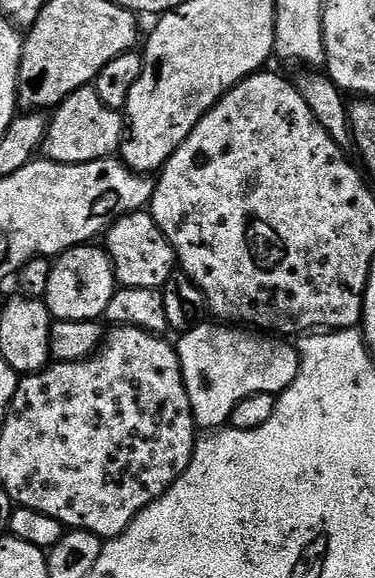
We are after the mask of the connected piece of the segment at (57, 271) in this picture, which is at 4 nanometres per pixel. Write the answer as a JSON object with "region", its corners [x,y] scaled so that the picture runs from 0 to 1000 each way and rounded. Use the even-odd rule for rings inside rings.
{"region":[[[237,420],[179,431],[139,452],[133,490],[115,519],[155,555],[267,555],[304,517],[315,488],[285,429]]]}

